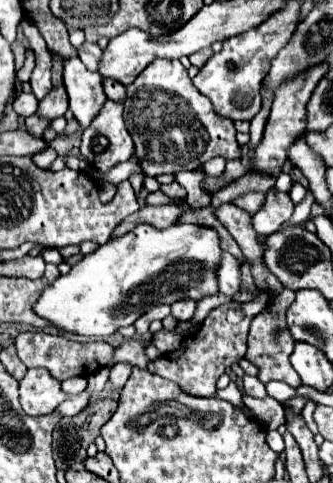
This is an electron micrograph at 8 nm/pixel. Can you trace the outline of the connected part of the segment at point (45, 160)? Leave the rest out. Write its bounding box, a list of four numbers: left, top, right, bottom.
[32,148,58,168]

